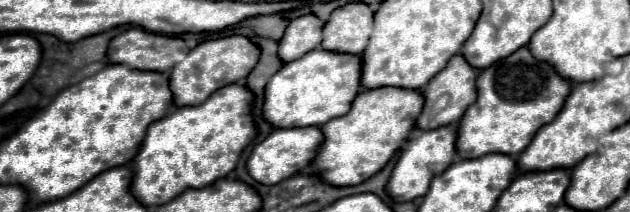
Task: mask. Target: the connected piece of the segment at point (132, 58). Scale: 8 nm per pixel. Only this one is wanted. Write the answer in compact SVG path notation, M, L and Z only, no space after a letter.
M132 27L122 31L120 35L116 35L110 43L108 43L108 61L110 63L120 63L126 65L130 69L140 69L140 71L170 71L178 61L182 61L188 55L188 47L180 37L168 37L168 35L154 35L150 31L144 31L140 27Z

